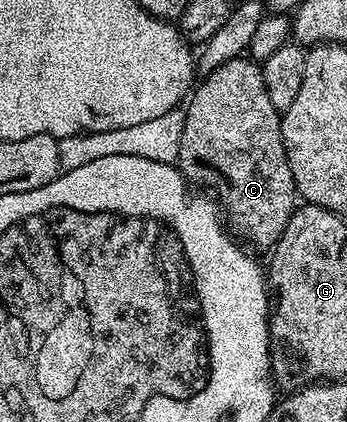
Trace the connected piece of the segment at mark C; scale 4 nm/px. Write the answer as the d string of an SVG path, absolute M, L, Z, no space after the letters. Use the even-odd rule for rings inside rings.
M248 56L227 60L196 83L195 89L188 95L184 111L183 140L177 162L186 183L214 190L209 192L219 199L228 229L238 239L246 238L250 247L276 246L287 228L287 220L291 220L298 205L299 195L291 176L291 164L287 164L283 148L281 114L267 96L267 84L263 80L261 66Z

